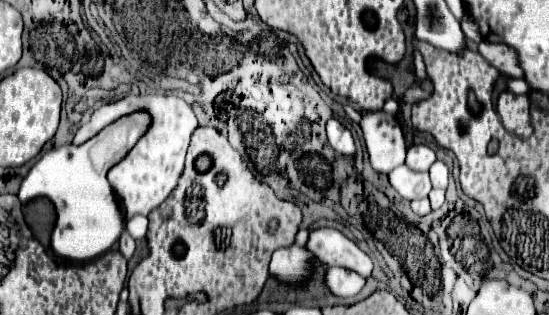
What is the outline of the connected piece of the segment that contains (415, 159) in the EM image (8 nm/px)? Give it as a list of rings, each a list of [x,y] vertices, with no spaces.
[[[420,143],[420,145],[412,145],[408,149],[408,157],[406,157],[406,165],[412,171],[428,171],[432,167],[432,163],[436,161],[436,153],[432,147]]]

